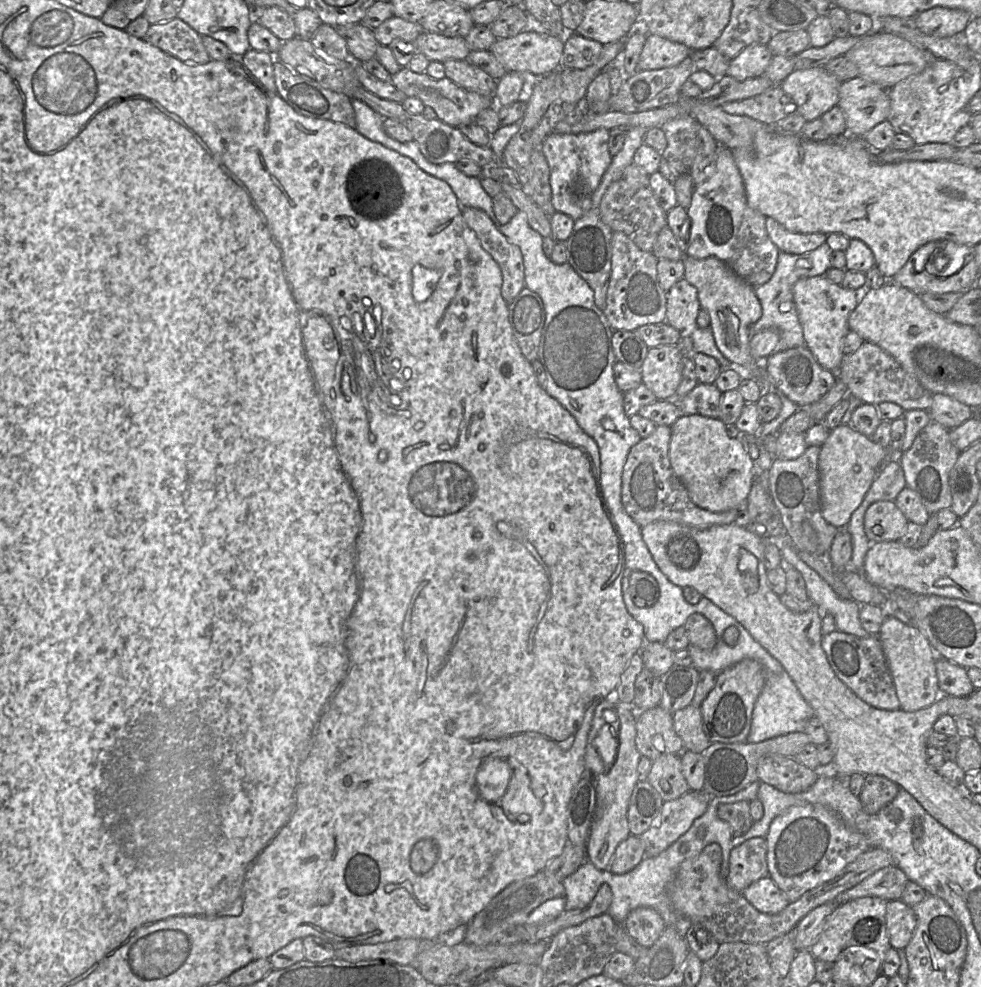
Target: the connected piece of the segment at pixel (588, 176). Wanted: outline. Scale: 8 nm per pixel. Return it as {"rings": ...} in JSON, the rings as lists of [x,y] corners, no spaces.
{"rings":[[[601,128],[578,134],[549,134],[541,145],[550,170],[552,204],[557,212],[570,216],[575,221],[592,207],[592,196],[602,176],[611,164],[609,130]]]}

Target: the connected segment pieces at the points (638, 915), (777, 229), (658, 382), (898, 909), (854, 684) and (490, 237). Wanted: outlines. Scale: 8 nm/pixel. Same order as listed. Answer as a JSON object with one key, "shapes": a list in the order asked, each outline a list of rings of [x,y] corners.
{"shapes":[[[[650,907],[632,910],[622,925],[633,940],[647,948],[655,943],[666,927],[659,913]]],[[[766,217],[765,227],[769,238],[779,251],[789,254],[803,254],[812,251],[825,243],[827,238],[824,233],[791,232],[771,217]]],[[[677,345],[649,348],[640,369],[642,383],[657,400],[673,400],[682,379],[684,355]]],[[[901,899],[891,900],[886,905],[886,927],[890,946],[904,950],[910,942],[917,925],[913,908]]],[[[835,630],[823,635],[821,645],[836,676],[860,699],[875,708],[900,709],[893,679],[877,635],[857,637]]],[[[462,207],[466,224],[478,237],[482,248],[497,262],[502,272],[501,294],[509,304],[525,287],[524,263],[520,248],[512,244],[482,210]]]]}

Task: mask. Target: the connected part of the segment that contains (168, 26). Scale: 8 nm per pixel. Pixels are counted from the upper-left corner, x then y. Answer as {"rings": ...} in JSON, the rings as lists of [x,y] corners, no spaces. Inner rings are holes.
{"rings":[[[177,17],[150,24],[143,39],[187,63],[204,64],[211,60],[201,35]]]}

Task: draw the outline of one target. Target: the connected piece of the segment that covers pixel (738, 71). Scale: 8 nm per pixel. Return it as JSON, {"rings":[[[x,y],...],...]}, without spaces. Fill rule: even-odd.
{"rings":[[[749,45],[730,61],[727,75],[738,81],[763,76],[772,58],[767,45]]]}

